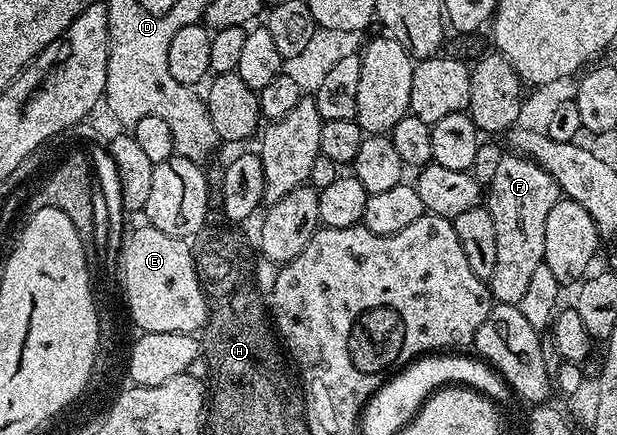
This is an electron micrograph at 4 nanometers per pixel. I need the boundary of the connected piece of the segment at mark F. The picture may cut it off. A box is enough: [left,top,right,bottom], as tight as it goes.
[486,155,562,305]

